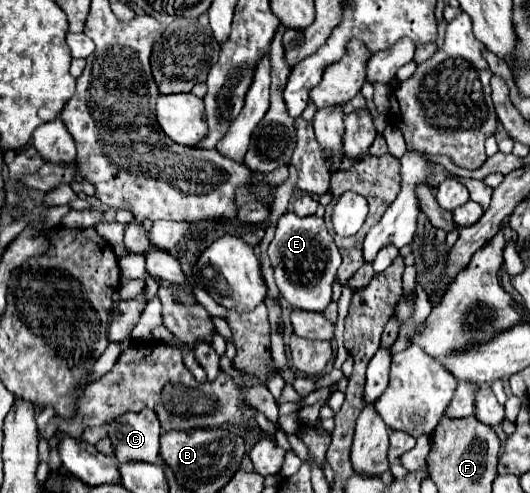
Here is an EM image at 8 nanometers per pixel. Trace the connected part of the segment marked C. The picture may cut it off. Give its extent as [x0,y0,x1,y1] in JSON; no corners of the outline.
[109,409,161,463]

